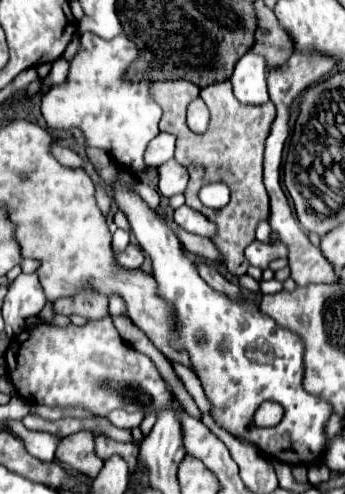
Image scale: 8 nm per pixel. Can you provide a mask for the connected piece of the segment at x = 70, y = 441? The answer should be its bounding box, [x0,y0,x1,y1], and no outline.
[56,430,104,478]

